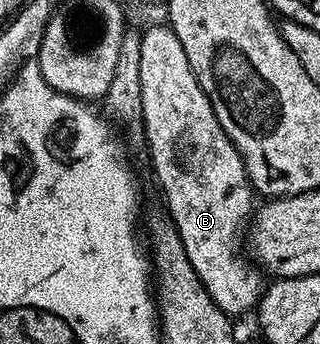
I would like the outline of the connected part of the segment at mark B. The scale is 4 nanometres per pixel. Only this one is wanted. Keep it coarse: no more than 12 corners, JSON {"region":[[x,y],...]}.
{"region":[[176,32],[140,40],[150,166],[188,264],[227,316],[264,274],[242,157]]}

